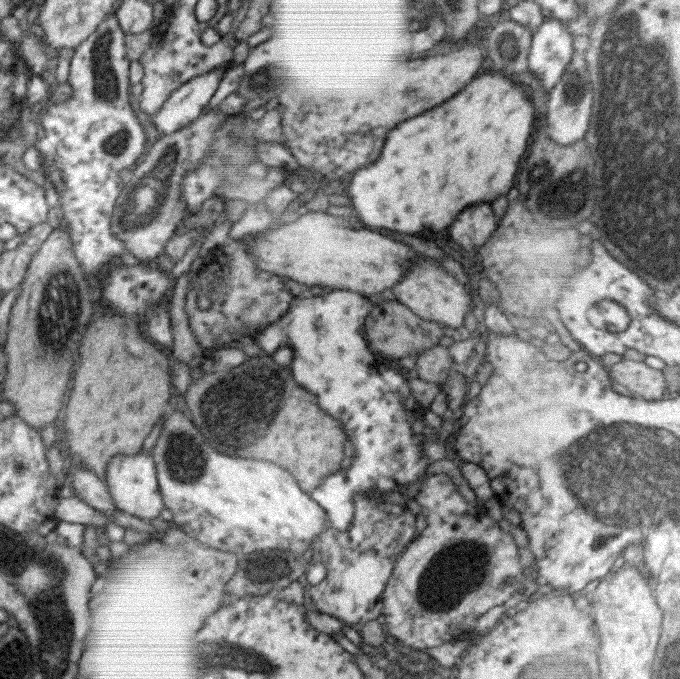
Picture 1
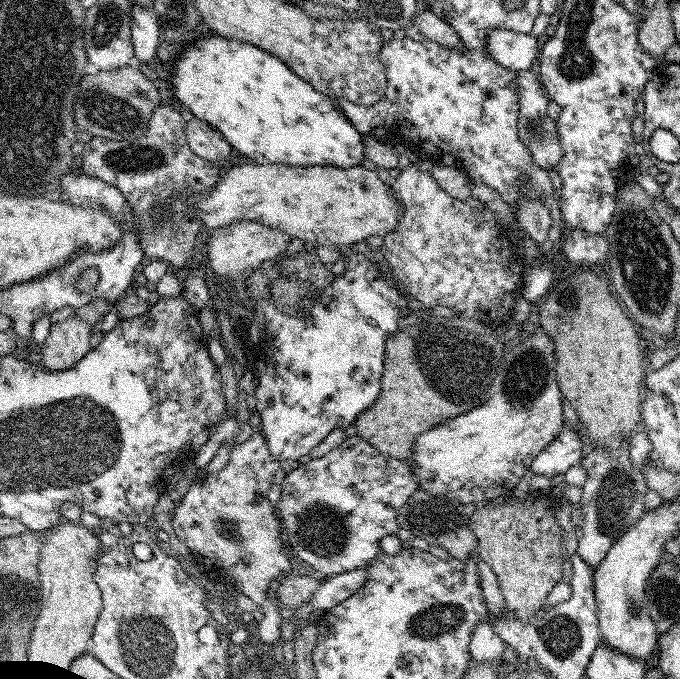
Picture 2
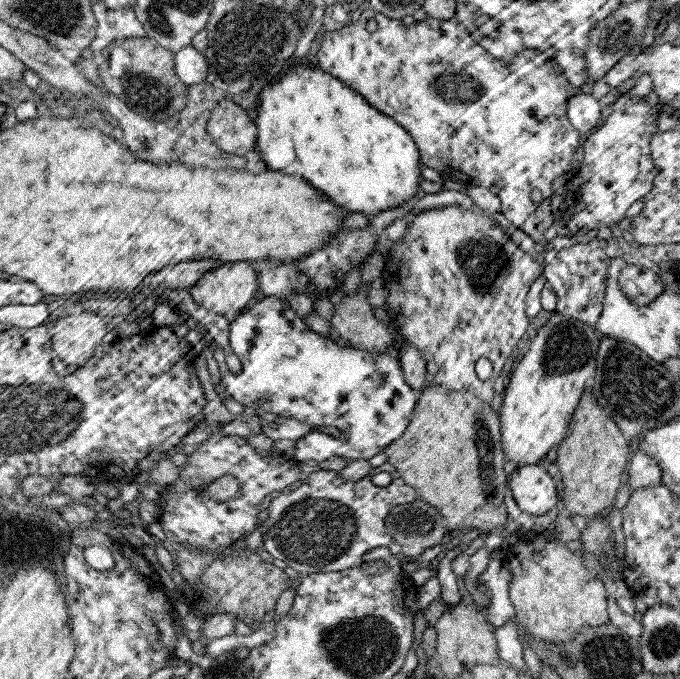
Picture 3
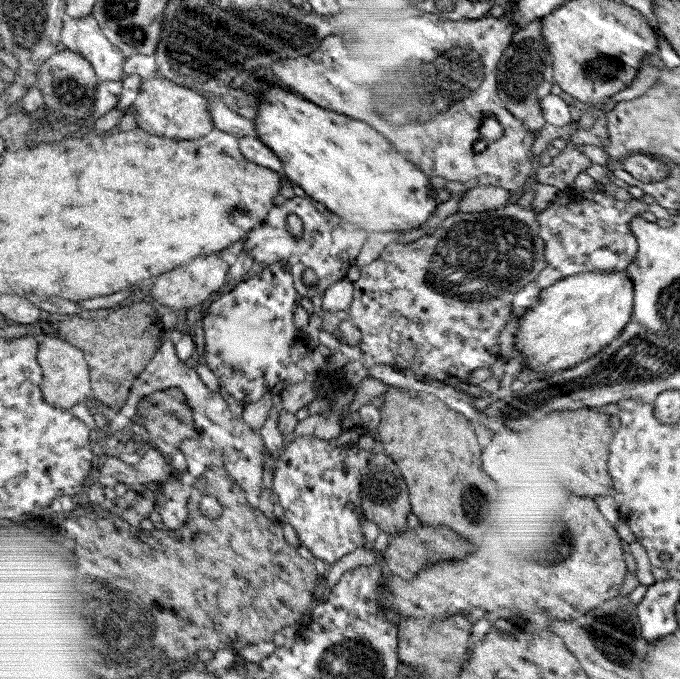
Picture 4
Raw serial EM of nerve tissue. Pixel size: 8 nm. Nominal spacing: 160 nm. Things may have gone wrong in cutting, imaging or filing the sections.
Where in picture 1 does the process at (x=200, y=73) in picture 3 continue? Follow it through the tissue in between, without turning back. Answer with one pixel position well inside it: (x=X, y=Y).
(x=552, y=49)

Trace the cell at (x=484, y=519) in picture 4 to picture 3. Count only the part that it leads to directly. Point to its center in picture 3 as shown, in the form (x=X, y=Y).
(x=453, y=451)

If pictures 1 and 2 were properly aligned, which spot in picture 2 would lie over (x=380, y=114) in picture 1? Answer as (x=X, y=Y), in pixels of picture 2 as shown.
(x=307, y=56)

